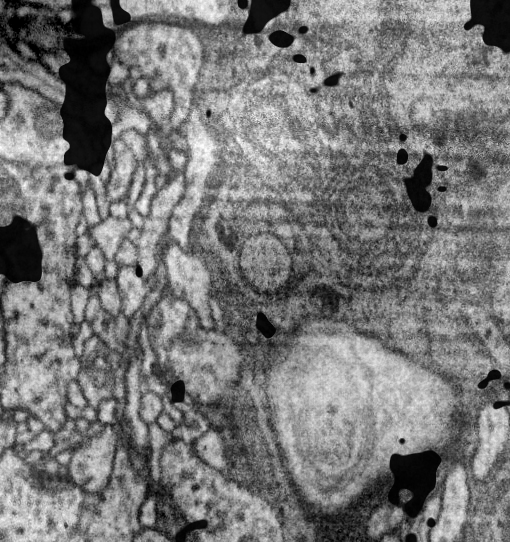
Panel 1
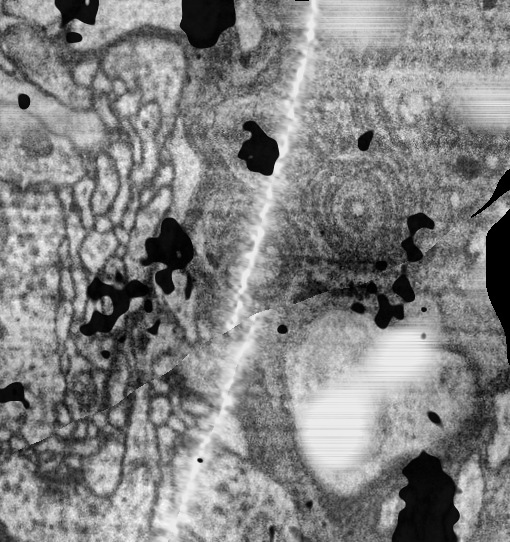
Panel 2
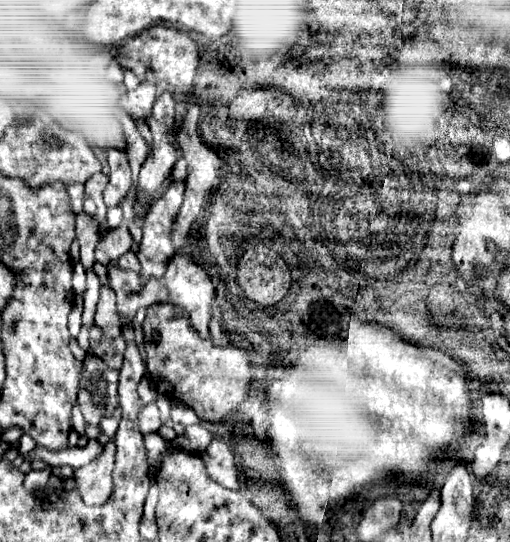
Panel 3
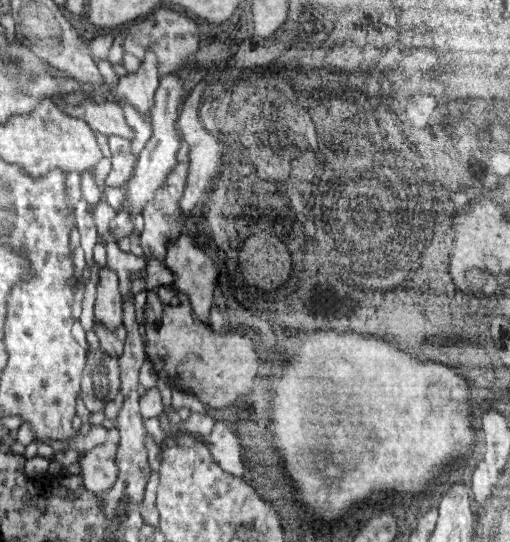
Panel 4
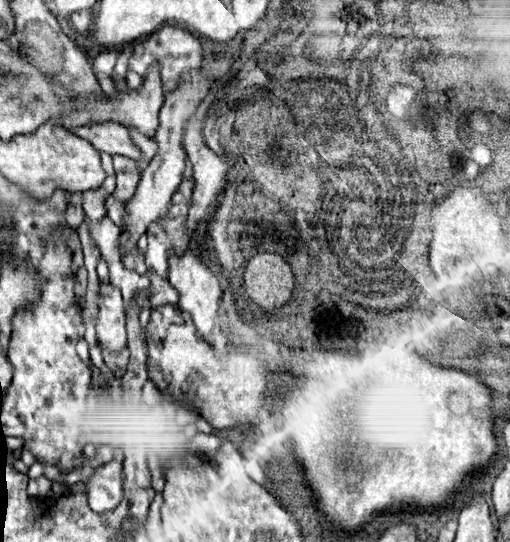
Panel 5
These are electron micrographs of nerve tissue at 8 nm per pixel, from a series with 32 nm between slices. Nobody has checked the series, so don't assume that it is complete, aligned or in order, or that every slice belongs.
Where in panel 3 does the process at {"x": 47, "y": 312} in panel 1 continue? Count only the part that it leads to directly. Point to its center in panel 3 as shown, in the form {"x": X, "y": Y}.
{"x": 29, "y": 230}

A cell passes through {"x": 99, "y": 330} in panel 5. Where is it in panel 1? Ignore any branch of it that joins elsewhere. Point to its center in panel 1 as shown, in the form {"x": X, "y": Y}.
{"x": 109, "y": 291}

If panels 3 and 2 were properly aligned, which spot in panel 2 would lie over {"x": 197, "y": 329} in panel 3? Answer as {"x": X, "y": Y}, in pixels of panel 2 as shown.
{"x": 185, "y": 332}

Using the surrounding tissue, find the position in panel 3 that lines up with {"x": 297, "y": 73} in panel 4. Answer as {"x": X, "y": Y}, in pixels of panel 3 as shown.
{"x": 295, "y": 87}

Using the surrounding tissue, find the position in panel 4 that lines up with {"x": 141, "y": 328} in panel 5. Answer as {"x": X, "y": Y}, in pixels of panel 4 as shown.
{"x": 137, "y": 309}

